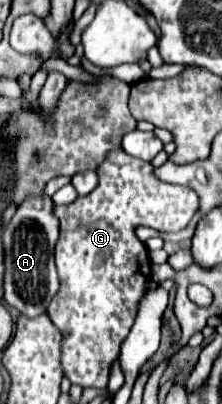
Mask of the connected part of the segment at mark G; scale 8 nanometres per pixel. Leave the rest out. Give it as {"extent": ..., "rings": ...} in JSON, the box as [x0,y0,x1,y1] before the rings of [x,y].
{"extent":[47,148,199,388],"rings":[[[123,148],[111,150],[97,168],[97,188],[67,206],[55,206],[55,216],[61,222],[61,234],[55,246],[55,264],[61,286],[51,300],[47,314],[63,336],[63,372],[71,384],[79,384],[81,388],[107,388],[111,366],[119,358],[121,342],[127,338],[135,322],[137,308],[147,294],[147,282],[151,280],[151,260],[147,248],[143,248],[143,242],[135,236],[135,228],[143,225],[162,232],[183,230],[199,210],[199,196],[195,190],[179,184],[167,184],[159,180],[153,170],[155,168],[149,162],[125,154]]]}

